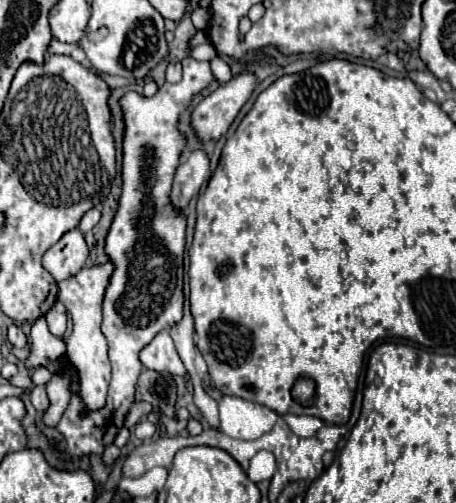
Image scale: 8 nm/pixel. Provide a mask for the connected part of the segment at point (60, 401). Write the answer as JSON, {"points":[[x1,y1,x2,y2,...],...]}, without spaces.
{"points":[[71,366,59,374,53,374,51,380,45,384,45,390,47,390,51,404,43,416,43,424,55,426,55,420,61,420,61,416,71,400,71,384,75,380,77,380,77,370]]}

